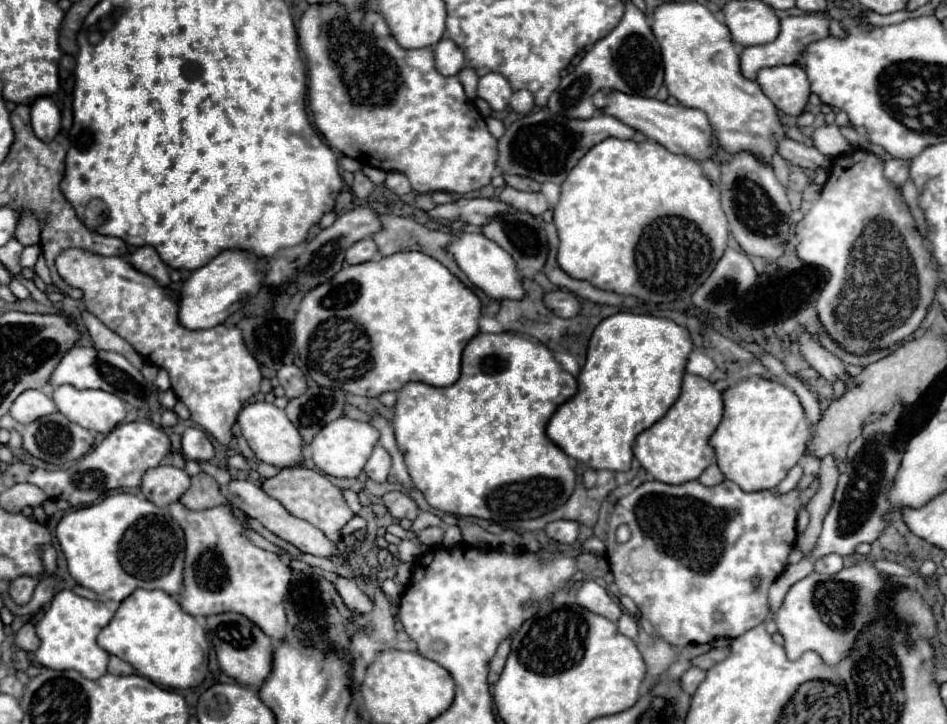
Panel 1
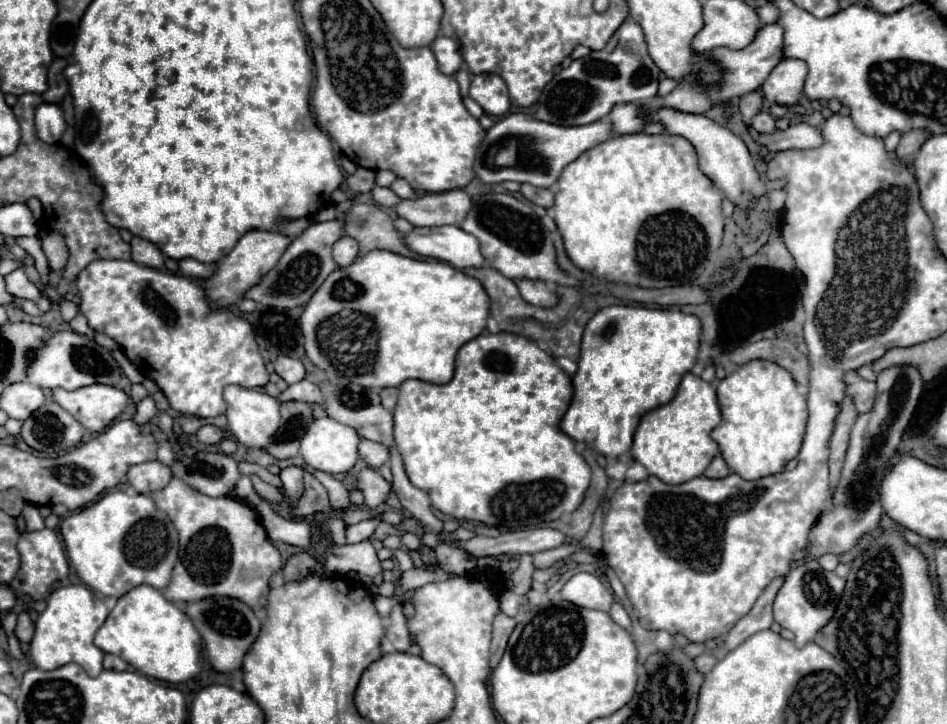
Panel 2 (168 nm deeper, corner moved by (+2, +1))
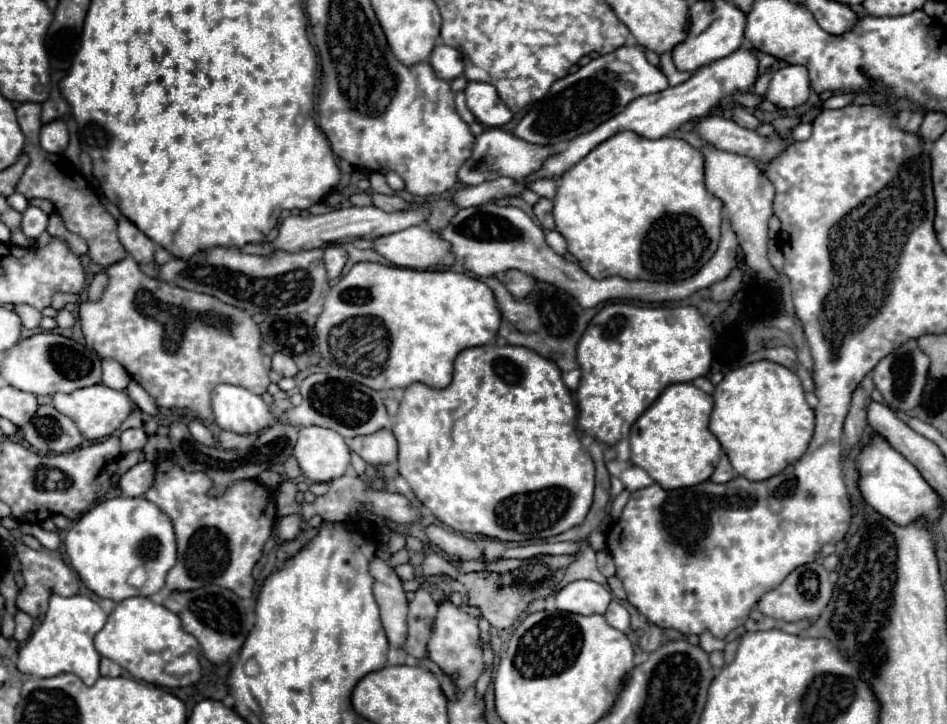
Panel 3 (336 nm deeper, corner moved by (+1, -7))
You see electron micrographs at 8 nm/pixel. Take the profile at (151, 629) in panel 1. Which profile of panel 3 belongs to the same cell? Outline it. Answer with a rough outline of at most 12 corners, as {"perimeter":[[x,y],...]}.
{"perimeter":[[148,597],[120,601],[94,637],[134,679],[188,687],[200,645]]}

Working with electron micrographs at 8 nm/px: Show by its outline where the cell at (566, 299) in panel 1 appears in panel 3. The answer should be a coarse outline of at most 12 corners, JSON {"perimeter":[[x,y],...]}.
{"perimeter":[[520,271],[502,277],[514,299],[524,301],[536,281]]}

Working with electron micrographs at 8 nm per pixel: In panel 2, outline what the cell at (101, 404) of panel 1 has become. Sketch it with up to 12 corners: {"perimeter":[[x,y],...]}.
{"perimeter":[[101,383],[53,399],[93,433],[103,431],[129,401]]}

